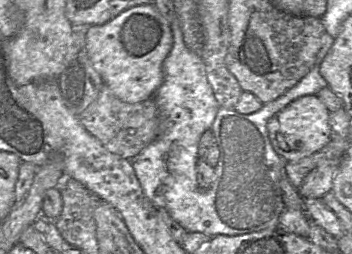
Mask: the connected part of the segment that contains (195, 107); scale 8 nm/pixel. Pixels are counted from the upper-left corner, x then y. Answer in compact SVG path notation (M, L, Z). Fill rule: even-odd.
M177 17L172 20L172 24L174 37L172 48L162 64L163 81L151 98L158 109L158 133L156 138L137 156L129 159L143 193L156 208L165 208L186 232L199 232L211 237L235 236L279 227L280 216L284 210L280 184L283 177L286 176L286 161L274 150L269 139L267 123L271 117L294 100L306 95L316 95L321 89L328 86L320 73L320 64L333 45L334 38L329 33L324 33L314 66L297 85L278 99L266 105L263 104L257 112L246 115L240 114L234 109L220 107L208 81L202 56L185 45ZM209 129L212 129L216 144L220 149L220 160L215 167L215 179L210 188L201 190L196 178L198 142L202 134Z

